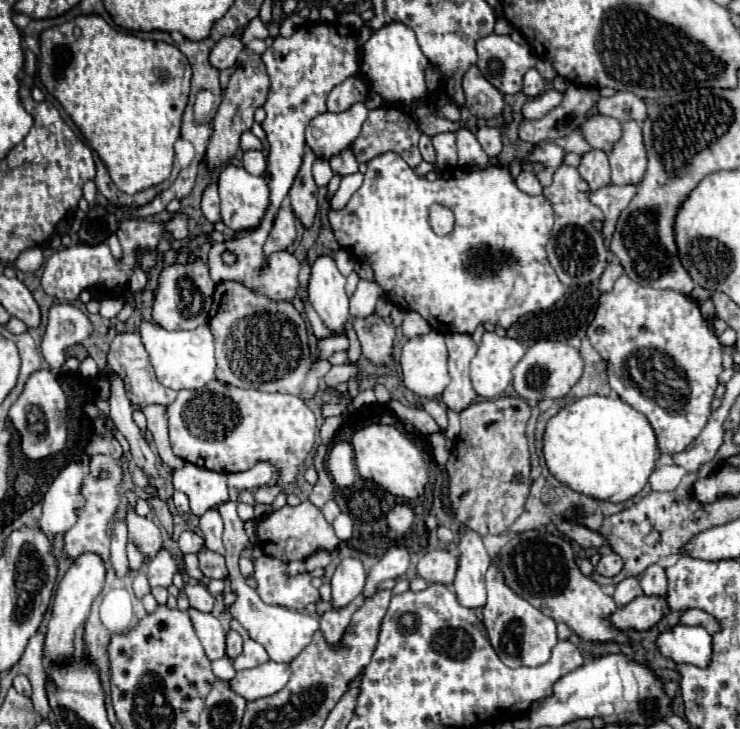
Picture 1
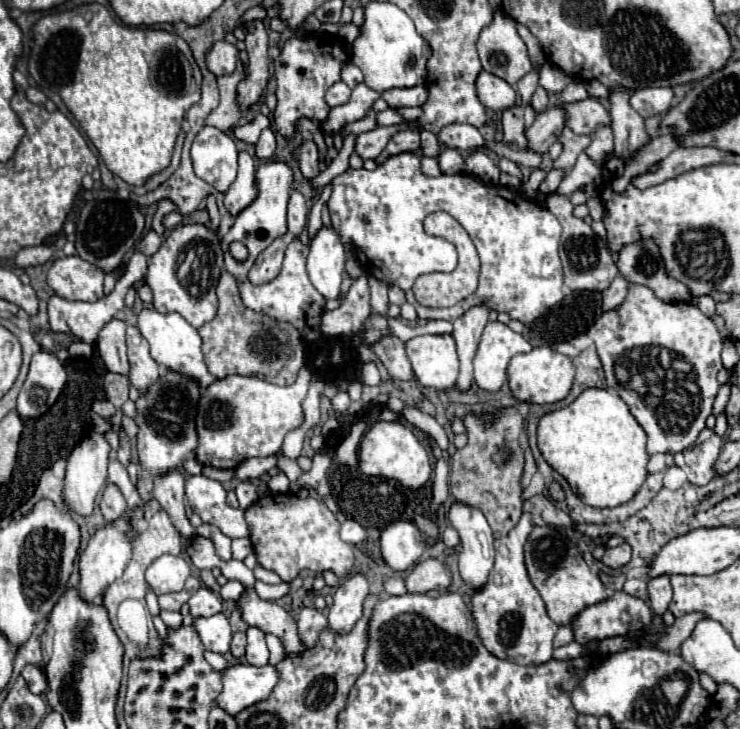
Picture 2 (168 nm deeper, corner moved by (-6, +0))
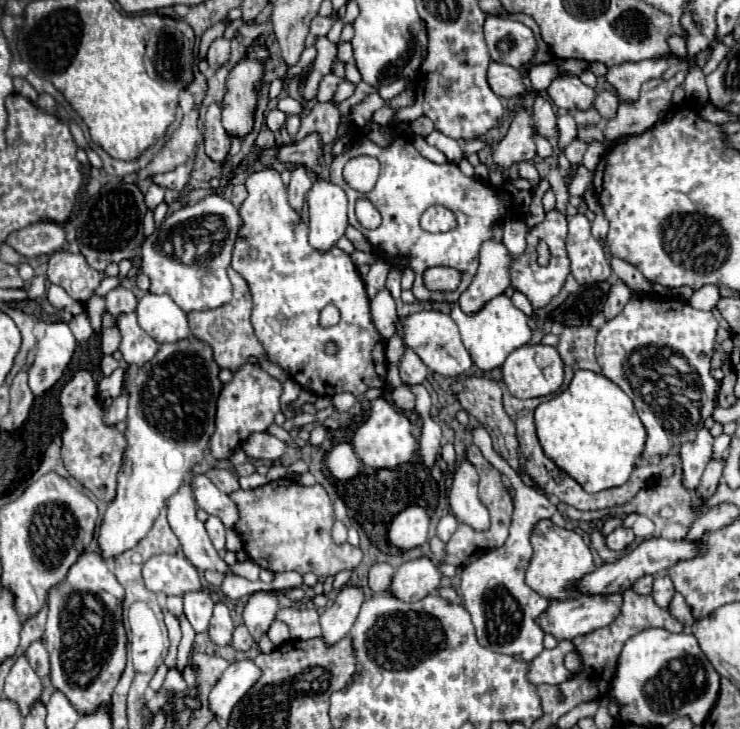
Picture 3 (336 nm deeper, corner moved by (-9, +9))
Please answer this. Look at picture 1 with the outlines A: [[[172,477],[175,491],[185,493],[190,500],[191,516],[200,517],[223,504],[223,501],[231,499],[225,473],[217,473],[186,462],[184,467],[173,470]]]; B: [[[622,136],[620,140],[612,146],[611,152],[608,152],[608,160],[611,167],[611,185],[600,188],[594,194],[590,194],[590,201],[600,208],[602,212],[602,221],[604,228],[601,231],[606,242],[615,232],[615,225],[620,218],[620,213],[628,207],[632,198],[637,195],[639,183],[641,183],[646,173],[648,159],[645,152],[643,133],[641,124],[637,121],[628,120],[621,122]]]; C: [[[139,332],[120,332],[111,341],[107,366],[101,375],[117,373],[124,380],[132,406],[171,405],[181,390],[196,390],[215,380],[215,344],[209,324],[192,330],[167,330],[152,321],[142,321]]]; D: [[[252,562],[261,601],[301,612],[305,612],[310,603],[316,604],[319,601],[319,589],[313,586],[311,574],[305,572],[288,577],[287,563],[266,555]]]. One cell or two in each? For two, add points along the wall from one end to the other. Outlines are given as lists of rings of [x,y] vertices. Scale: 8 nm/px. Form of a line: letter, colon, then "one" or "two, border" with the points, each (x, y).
A: one
B: two, border (611, 184), (625, 184), (638, 184)
C: two, border (139, 332), (141, 343), (147, 353), (149, 364), (155, 377), (165, 386), (177, 391)
D: one

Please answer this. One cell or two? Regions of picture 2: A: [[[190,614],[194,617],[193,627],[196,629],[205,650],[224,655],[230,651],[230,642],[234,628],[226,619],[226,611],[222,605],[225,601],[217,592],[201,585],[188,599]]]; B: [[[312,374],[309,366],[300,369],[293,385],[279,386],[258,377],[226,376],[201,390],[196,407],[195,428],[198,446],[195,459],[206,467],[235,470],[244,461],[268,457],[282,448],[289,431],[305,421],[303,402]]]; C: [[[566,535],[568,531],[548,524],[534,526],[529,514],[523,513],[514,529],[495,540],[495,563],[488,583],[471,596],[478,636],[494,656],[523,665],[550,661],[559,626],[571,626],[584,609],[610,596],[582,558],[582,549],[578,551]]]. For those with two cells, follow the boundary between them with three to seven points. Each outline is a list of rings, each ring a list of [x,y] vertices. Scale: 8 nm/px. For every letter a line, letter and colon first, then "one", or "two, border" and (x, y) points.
A: two, border (224, 611), (216, 612), (210, 616), (196, 616), (194, 618)
B: one
C: two, border (534, 526), (523, 544), (525, 571), (529, 581), (543, 601), (546, 612), (559, 625)

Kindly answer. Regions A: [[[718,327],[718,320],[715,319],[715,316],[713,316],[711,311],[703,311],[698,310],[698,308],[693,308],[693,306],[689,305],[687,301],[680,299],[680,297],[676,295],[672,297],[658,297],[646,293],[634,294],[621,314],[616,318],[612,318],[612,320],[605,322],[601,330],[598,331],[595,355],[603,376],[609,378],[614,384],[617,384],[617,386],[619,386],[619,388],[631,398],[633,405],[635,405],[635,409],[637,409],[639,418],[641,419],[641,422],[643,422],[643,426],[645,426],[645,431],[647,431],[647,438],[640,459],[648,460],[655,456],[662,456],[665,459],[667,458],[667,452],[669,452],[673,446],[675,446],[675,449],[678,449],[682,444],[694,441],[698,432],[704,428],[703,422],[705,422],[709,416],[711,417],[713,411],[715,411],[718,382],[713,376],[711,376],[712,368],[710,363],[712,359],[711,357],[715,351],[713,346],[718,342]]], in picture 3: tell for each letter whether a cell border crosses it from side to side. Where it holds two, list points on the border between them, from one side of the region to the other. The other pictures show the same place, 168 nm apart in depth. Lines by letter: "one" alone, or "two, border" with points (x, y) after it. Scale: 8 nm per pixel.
A: one

